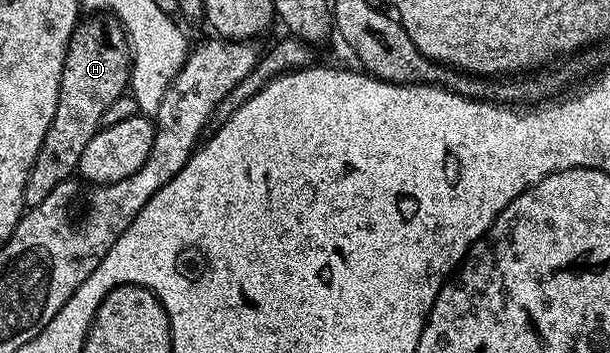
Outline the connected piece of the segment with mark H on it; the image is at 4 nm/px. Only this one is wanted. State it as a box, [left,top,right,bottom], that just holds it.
[23,16,131,208]

